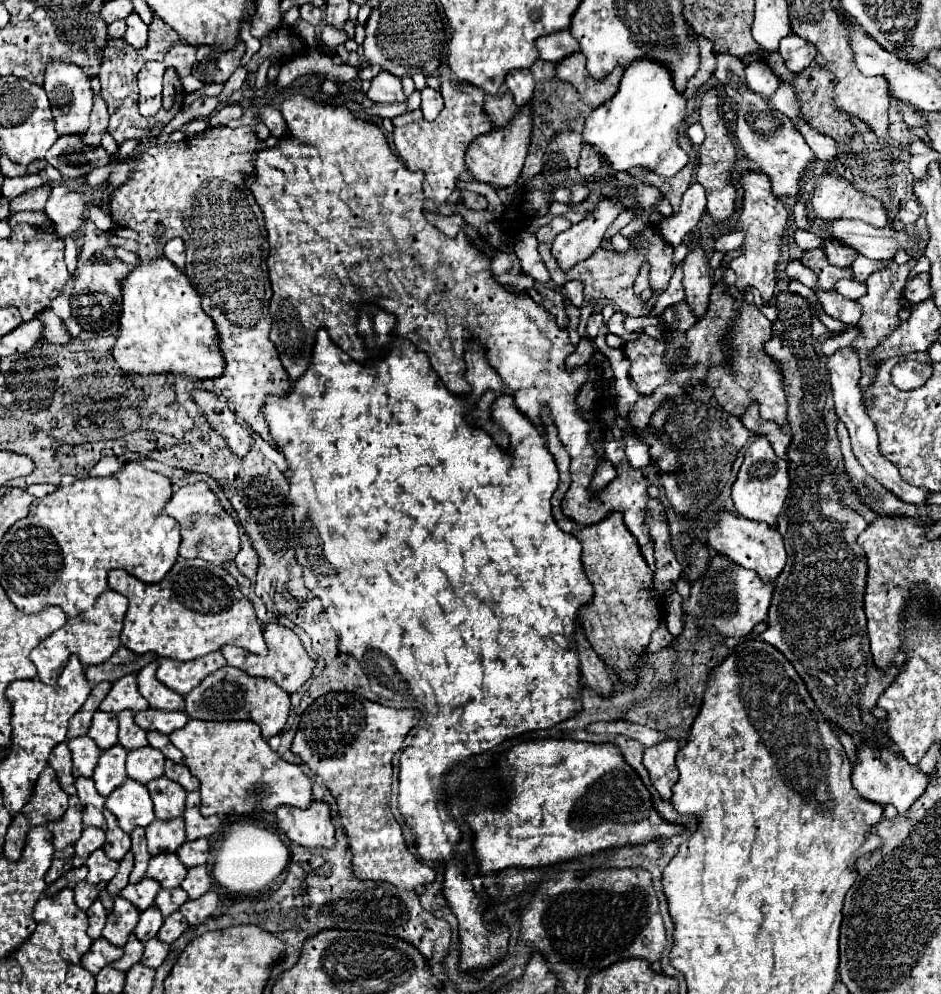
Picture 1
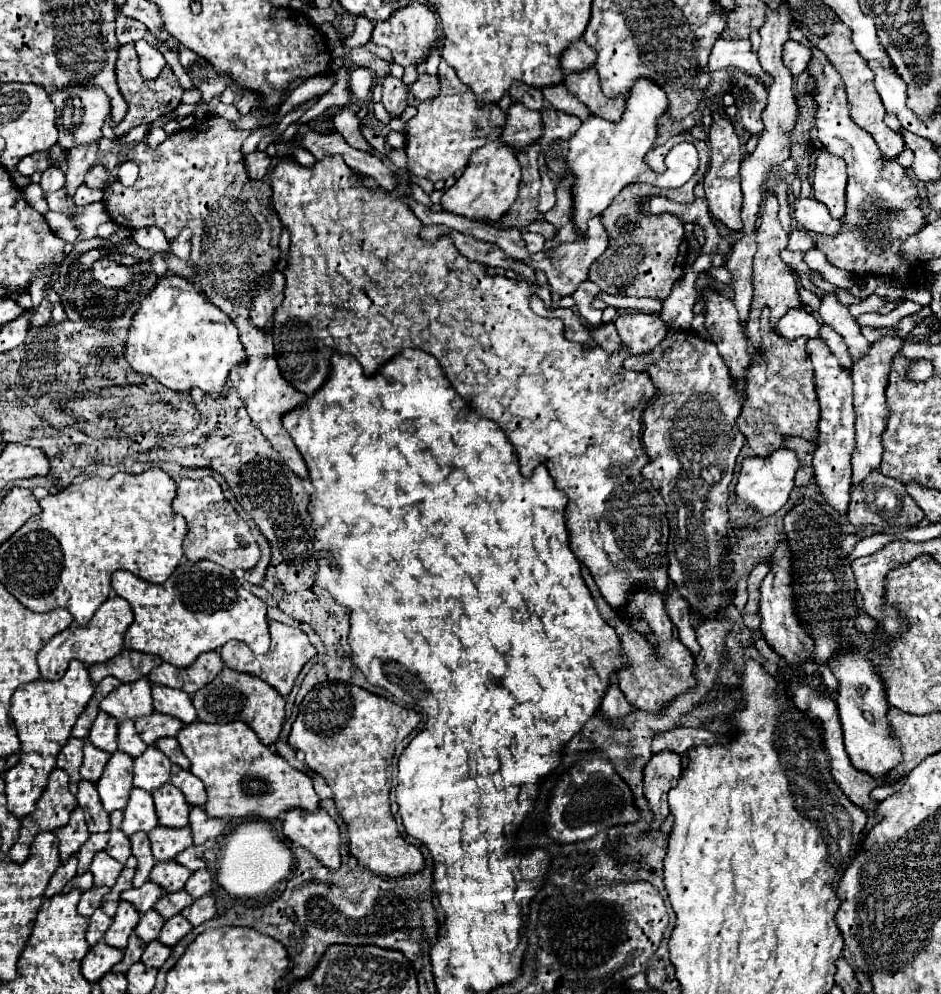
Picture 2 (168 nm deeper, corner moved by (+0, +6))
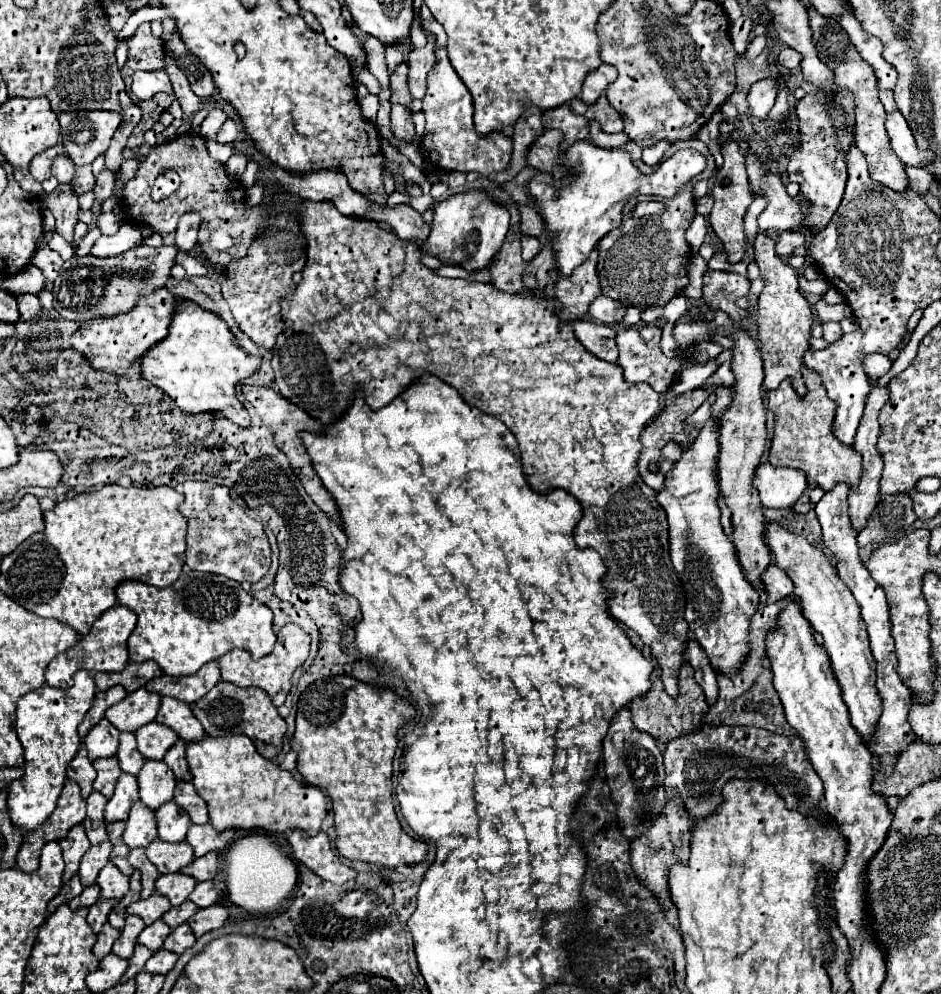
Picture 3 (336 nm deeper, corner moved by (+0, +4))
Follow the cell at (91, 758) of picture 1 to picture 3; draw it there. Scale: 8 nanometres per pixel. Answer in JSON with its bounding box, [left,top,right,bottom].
[94,757,120,797]

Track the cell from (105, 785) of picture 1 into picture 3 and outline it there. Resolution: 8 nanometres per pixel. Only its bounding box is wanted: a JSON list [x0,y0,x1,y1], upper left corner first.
[104,773,138,823]

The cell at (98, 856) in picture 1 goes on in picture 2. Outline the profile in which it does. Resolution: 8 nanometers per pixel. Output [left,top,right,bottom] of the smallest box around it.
[90,851,124,887]

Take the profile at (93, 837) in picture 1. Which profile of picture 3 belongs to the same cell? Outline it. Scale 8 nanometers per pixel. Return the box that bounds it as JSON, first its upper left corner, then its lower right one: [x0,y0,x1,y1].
[80,841,112,885]

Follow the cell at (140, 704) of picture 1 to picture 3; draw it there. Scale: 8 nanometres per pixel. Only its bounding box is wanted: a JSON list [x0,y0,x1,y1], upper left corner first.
[106,687,160,733]

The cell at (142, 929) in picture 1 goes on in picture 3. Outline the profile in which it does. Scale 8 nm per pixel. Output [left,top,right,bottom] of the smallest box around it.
[138,921,172,951]

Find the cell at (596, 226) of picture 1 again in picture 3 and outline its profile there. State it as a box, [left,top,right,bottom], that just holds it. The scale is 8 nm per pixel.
[546,251,602,323]

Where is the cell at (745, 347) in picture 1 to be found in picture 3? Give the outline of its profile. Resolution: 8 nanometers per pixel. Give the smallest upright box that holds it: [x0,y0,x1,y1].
[768,367,862,491]

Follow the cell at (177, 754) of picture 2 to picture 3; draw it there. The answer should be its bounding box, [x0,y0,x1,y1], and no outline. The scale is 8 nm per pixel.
[164,739,190,781]

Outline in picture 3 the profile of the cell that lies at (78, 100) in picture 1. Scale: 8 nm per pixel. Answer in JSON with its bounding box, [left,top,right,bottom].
[60,111,122,167]

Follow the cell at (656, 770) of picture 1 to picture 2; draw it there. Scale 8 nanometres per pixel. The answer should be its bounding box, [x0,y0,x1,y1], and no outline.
[644,753,680,827]

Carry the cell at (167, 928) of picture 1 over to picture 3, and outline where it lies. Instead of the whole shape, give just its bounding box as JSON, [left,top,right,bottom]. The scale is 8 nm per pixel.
[164,923,196,955]

